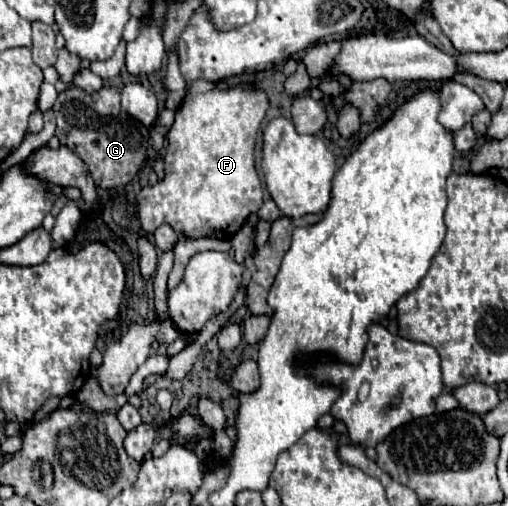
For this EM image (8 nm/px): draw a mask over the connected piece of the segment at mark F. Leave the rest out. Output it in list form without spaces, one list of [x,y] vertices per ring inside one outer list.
[[[197,80],[189,90],[187,90],[187,96],[181,104],[181,108],[177,110],[177,116],[175,116],[175,122],[167,134],[167,154],[165,154],[165,176],[163,180],[159,180],[157,184],[153,186],[143,186],[139,196],[137,196],[137,212],[139,212],[139,222],[141,222],[141,228],[145,234],[153,234],[161,224],[169,224],[175,232],[177,232],[177,238],[185,238],[185,240],[197,240],[197,238],[205,238],[205,236],[211,236],[211,238],[219,238],[219,240],[231,240],[235,236],[235,232],[241,230],[241,226],[247,222],[249,214],[255,214],[259,212],[263,200],[261,200],[261,182],[259,182],[259,176],[255,172],[255,158],[253,158],[253,148],[255,148],[255,138],[257,138],[257,128],[265,116],[269,108],[269,102],[267,102],[267,96],[263,90],[257,90],[257,88],[251,88],[251,86],[235,86],[231,90],[217,90],[215,84],[211,82],[205,82],[205,80]]]

